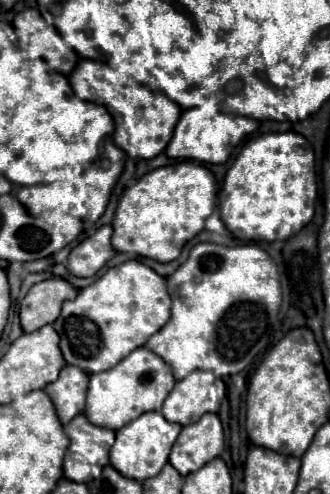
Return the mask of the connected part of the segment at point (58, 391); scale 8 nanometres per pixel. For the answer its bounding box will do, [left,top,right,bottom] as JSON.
[46,365,88,425]

